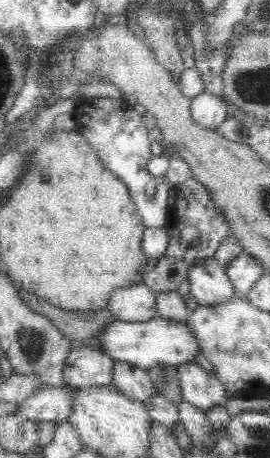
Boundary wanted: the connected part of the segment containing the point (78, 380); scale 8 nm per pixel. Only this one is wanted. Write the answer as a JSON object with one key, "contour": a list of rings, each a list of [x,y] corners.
{"contour":[[[83,345],[71,349],[63,368],[64,383],[72,388],[110,386],[115,362],[101,348]]]}

